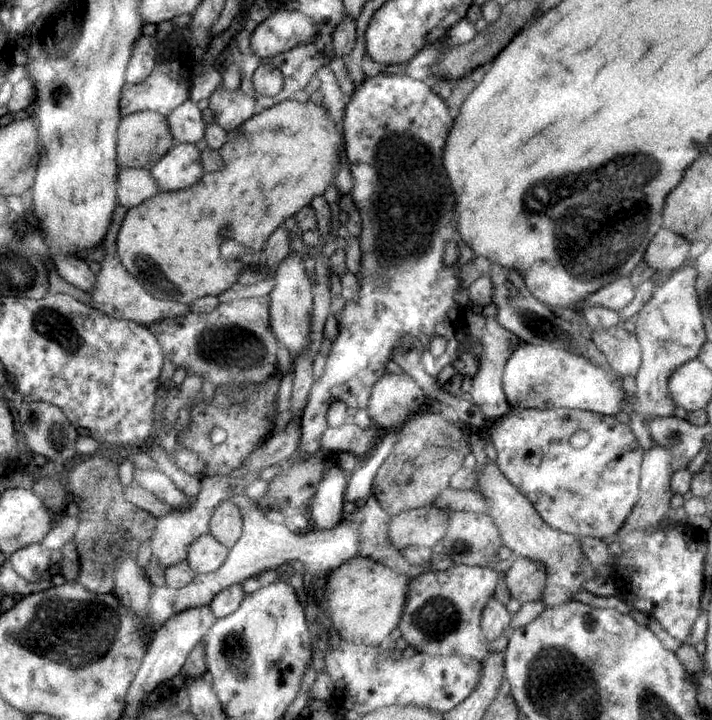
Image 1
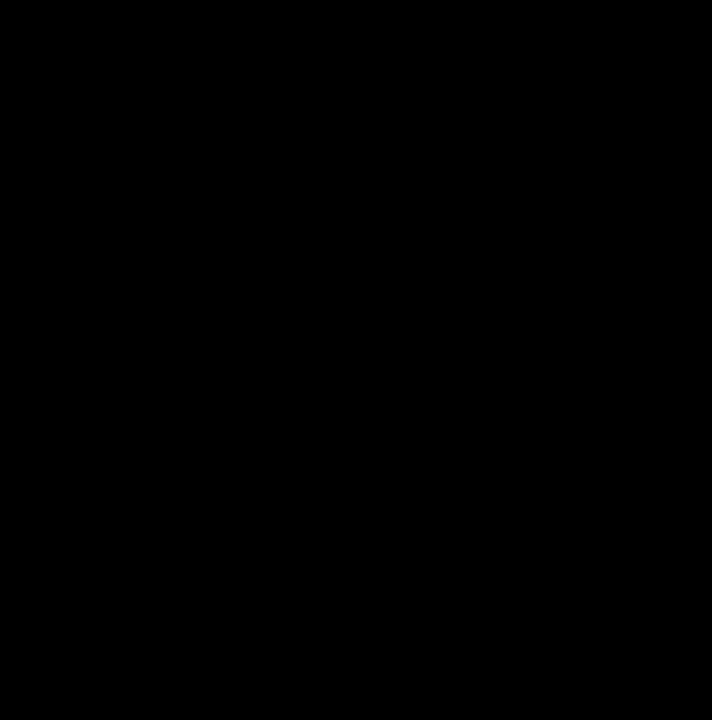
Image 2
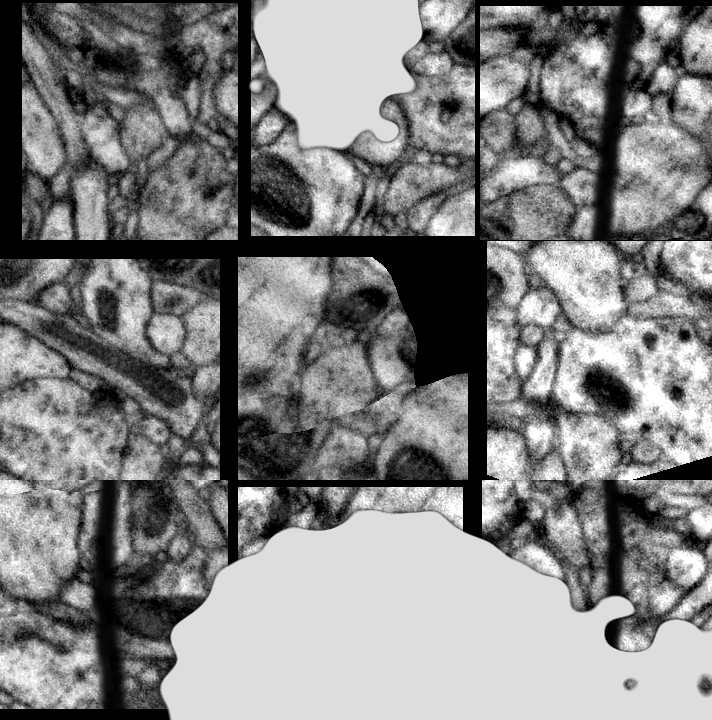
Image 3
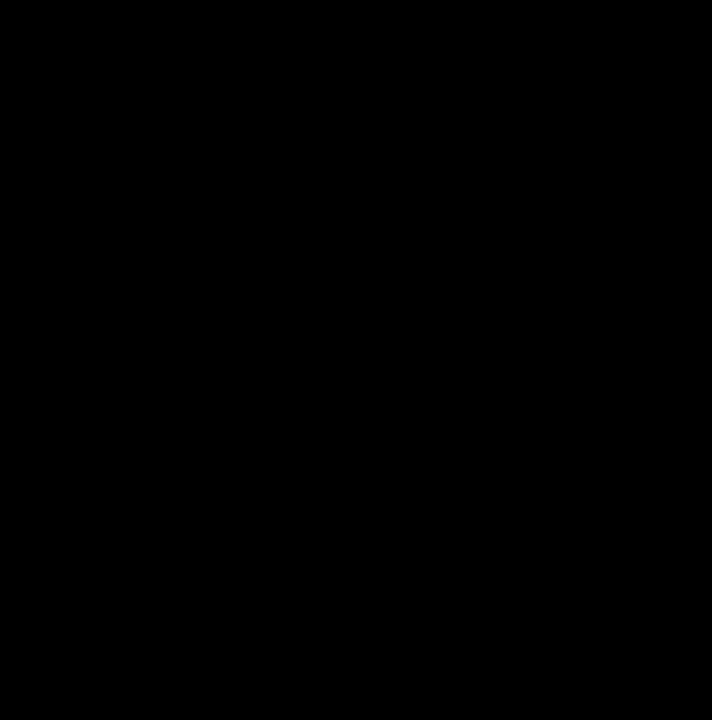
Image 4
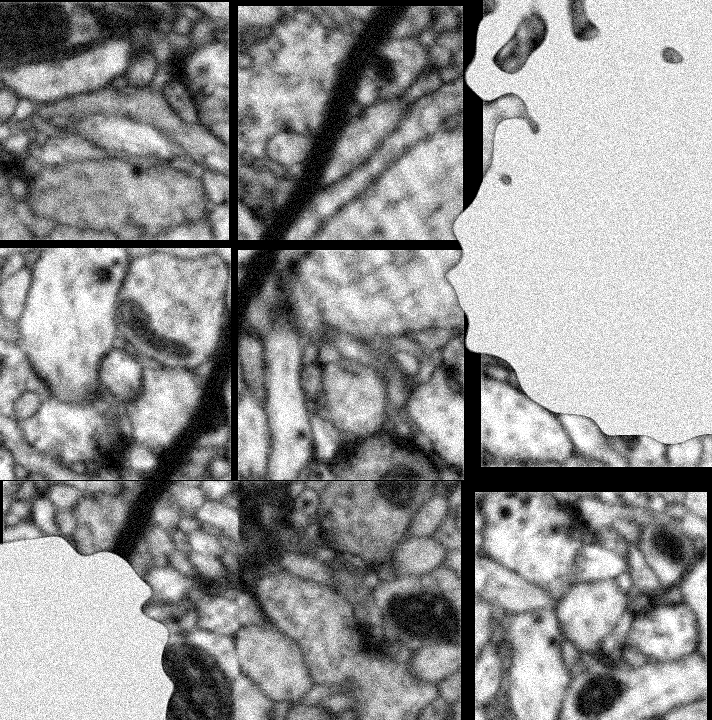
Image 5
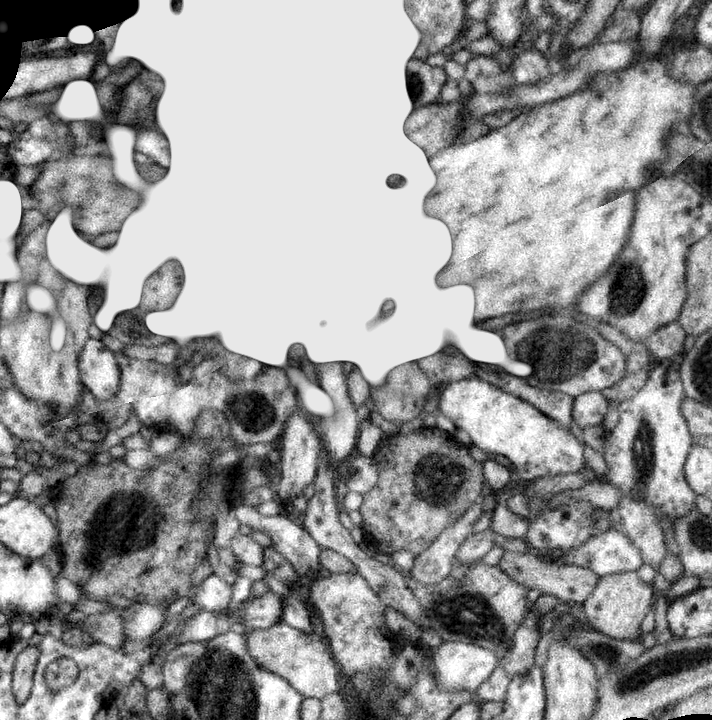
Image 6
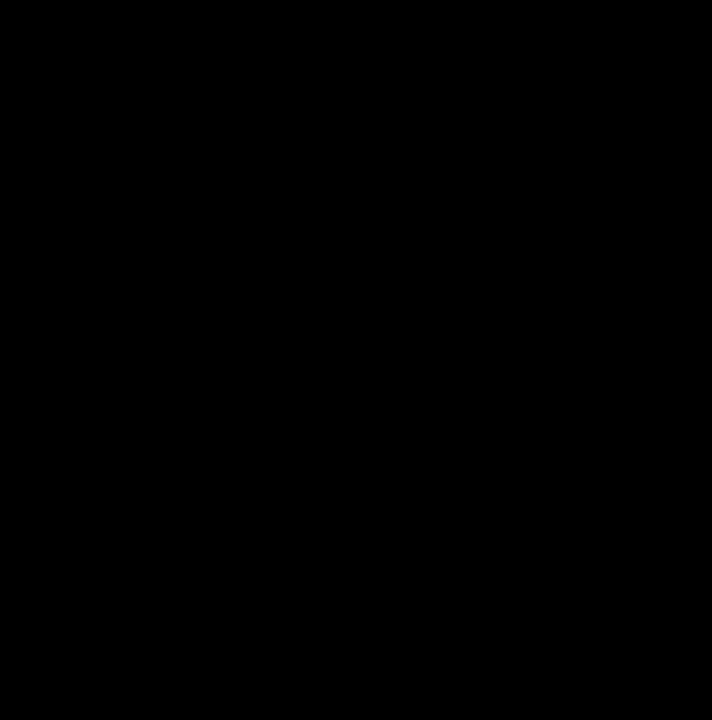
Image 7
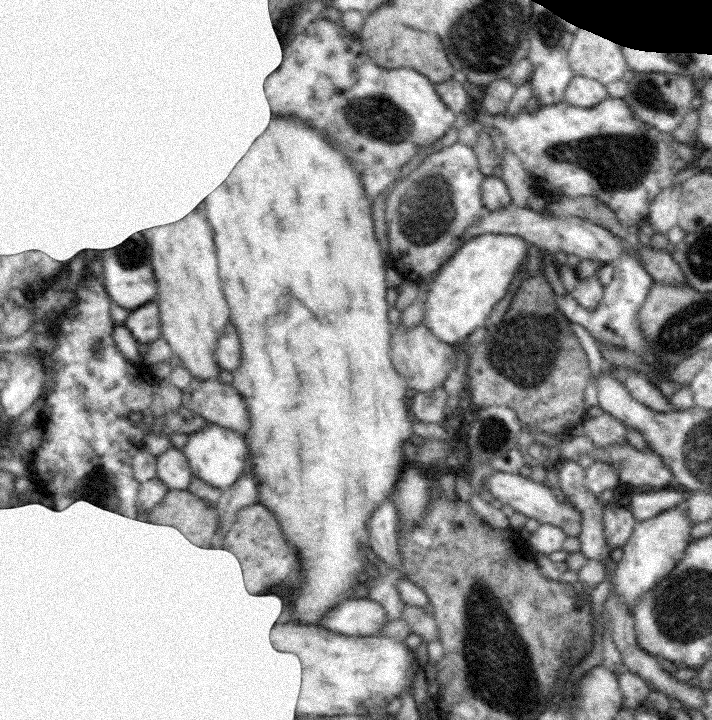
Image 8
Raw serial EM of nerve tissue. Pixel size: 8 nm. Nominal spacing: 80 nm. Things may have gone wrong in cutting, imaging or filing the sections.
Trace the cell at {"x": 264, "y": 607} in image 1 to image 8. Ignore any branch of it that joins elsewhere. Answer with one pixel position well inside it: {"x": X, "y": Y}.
{"x": 704, "y": 604}

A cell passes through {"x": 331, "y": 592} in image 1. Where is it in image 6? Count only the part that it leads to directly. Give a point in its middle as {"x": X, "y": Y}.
{"x": 305, "y": 660}

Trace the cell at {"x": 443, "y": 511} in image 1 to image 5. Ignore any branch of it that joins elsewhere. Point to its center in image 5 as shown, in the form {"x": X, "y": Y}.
{"x": 418, "y": 555}

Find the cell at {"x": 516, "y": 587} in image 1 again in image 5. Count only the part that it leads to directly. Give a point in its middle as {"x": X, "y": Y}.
{"x": 433, "y": 663}

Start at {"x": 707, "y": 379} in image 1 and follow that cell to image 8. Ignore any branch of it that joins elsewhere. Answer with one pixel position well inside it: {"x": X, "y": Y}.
{"x": 583, "y": 91}

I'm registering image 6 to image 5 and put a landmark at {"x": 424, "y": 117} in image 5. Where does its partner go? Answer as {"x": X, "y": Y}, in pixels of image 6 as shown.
{"x": 442, "y": 132}

